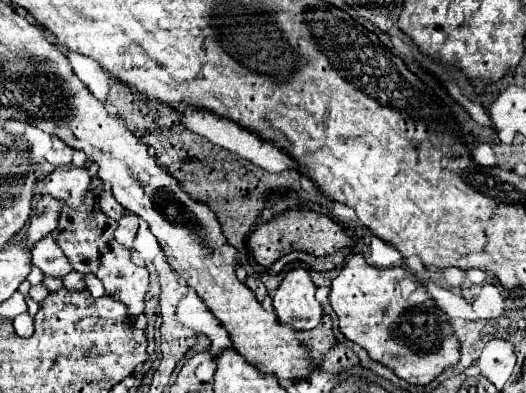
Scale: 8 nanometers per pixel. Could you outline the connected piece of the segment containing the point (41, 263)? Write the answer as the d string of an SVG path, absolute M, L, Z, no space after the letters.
M43 237L33 249L33 265L39 267L45 275L51 277L65 277L67 273L73 271L73 265L67 261L65 253L59 249L55 237Z

